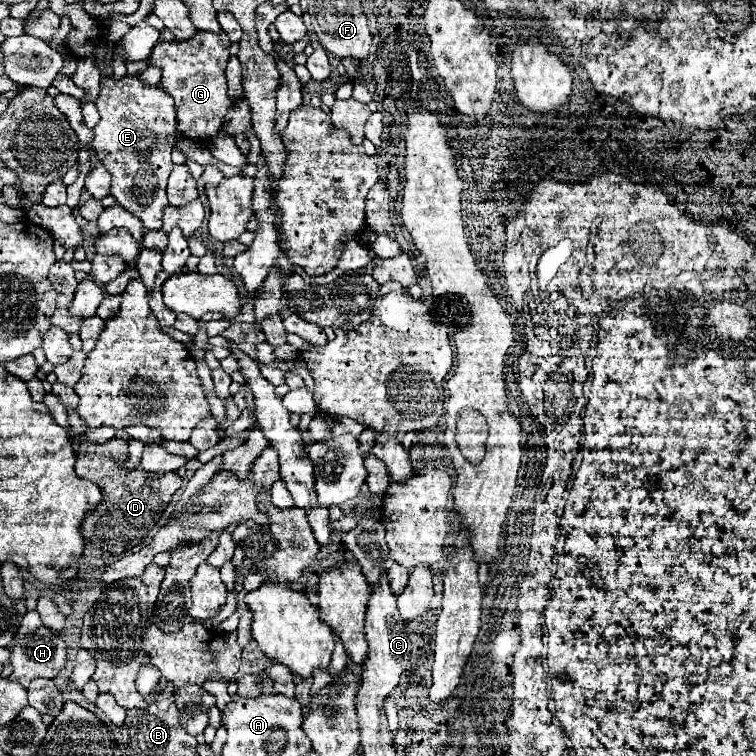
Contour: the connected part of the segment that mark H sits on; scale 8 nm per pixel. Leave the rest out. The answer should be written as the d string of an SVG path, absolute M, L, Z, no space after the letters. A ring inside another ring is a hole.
M43 627L39 633L21 637L11 649L9 663L13 665L9 679L19 681L23 687L29 687L37 677L55 679L67 663L67 645L57 633Z

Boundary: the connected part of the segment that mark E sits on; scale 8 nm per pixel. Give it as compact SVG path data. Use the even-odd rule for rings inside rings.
M95 63L95 65L101 71L101 91L95 101L101 121L93 129L93 147L95 147L97 159L103 161L105 169L111 173L111 195L117 199L119 205L123 205L127 211L139 217L147 231L161 229L163 209L169 203L165 187L167 187L167 177L173 169L171 151L177 141L177 117L175 117L173 97L169 97L169 93L165 93L161 87L145 85L141 81L141 73L115 79L111 67L105 67L101 63Z

